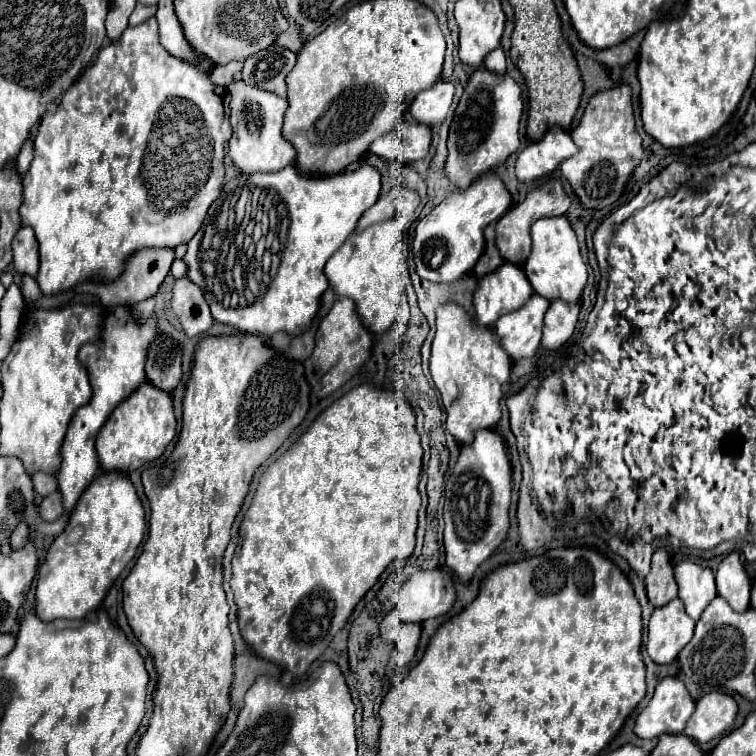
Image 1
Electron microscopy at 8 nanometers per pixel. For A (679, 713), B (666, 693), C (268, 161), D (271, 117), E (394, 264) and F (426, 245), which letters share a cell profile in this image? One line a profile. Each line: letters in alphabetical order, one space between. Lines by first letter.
A B
C D
E
F

